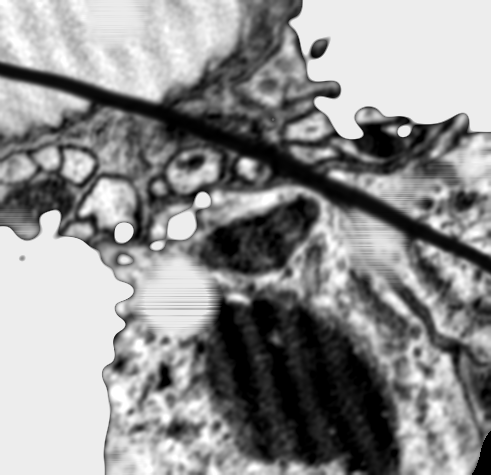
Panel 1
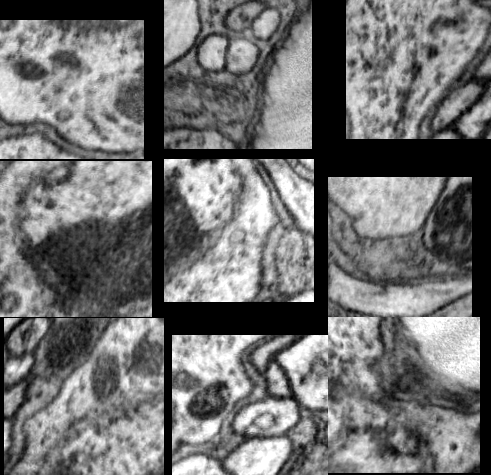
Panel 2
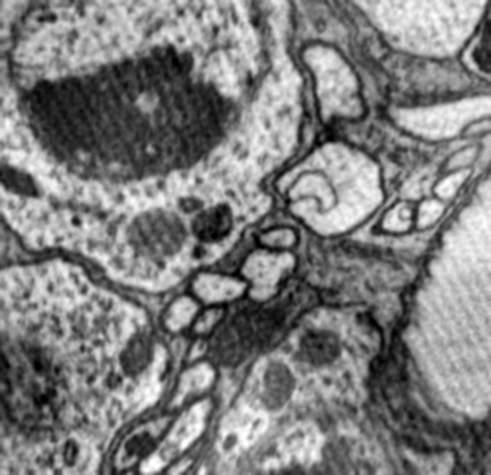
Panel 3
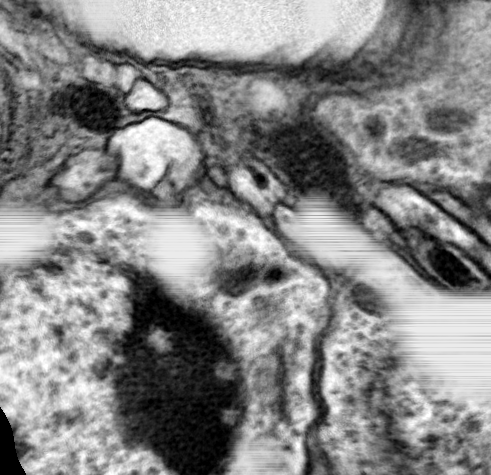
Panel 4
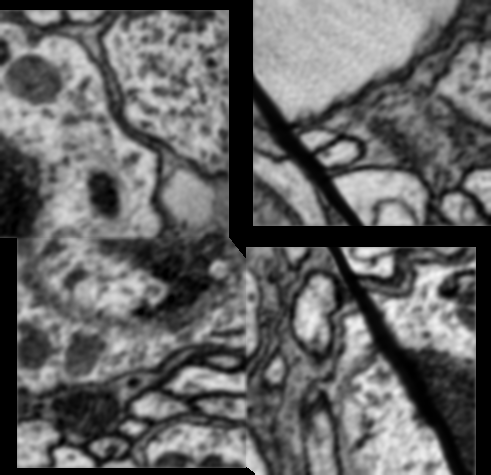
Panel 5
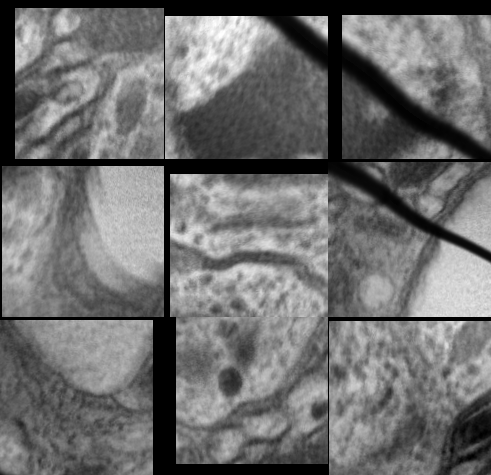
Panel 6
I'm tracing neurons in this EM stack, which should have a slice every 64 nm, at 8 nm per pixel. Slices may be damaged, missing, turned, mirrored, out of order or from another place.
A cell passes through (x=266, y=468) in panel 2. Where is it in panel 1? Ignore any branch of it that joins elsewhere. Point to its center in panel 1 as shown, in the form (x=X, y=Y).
(x=187, y=171)

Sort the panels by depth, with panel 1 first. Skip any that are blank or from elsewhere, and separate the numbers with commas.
1, 4, 6, 3, 5, 2

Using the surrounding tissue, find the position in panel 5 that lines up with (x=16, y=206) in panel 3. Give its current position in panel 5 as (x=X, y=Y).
(x=133, y=193)

